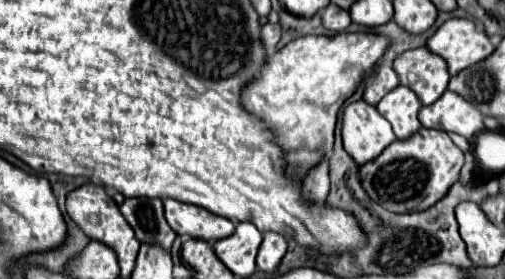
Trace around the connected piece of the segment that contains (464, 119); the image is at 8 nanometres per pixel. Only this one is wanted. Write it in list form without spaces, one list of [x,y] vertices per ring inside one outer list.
[[[445,91],[435,103],[423,107],[419,111],[419,121],[423,127],[441,129],[447,133],[459,133],[473,141],[473,137],[483,131],[483,115],[471,107],[461,95],[453,91]]]

